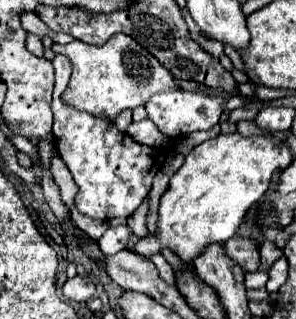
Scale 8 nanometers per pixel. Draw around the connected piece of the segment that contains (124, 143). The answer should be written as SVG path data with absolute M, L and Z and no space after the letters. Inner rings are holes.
M56 54L54 60L56 72L56 86L54 86L54 144L64 160L66 168L70 170L78 194L74 196L74 206L80 214L90 216L94 220L112 220L112 218L128 218L140 206L142 198L148 194L148 188L162 166L169 153L162 153L158 148L134 142L128 134L116 130L116 126L108 120L98 120L86 112L78 112L66 108L60 100L60 94L68 88L72 76L72 60L66 54Z

